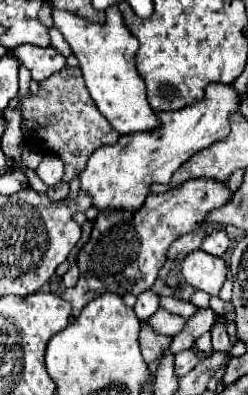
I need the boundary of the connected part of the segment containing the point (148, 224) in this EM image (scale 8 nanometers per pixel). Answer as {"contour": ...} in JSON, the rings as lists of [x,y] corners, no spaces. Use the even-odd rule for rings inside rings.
{"contour":[[[190,179],[172,191],[160,195],[148,195],[144,205],[138,211],[100,211],[90,241],[78,253],[80,279],[74,289],[66,289],[62,299],[68,301],[74,309],[70,317],[78,317],[82,307],[96,299],[104,291],[118,293],[142,293],[150,289],[156,281],[160,267],[166,261],[166,251],[174,239],[184,233],[200,231],[208,227],[208,213],[224,207],[232,199],[232,191],[224,181],[216,179]]]}

